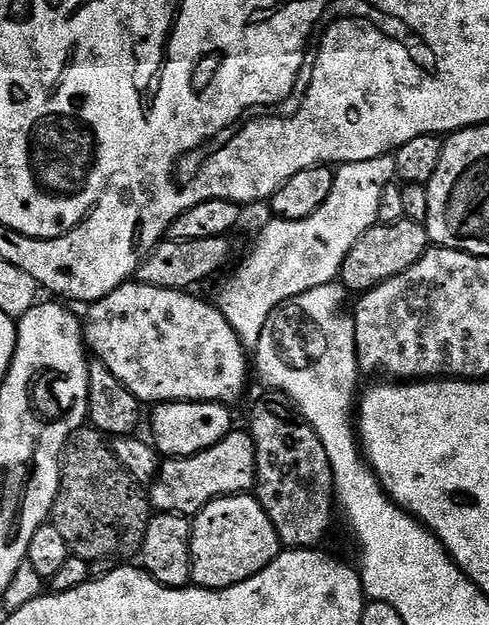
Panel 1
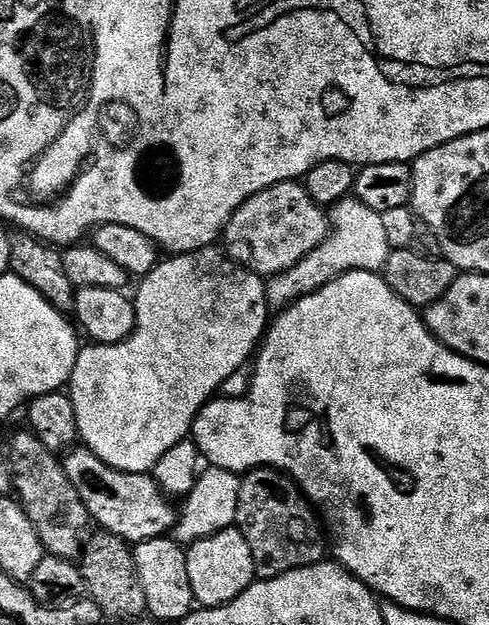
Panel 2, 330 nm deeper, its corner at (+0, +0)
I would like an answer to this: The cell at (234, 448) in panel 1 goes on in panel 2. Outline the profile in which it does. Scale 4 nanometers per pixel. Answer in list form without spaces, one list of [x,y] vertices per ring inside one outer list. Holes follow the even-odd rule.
[[[76,446],[63,457],[66,478],[74,482],[74,490],[82,497],[89,517],[100,523],[103,531],[114,534],[135,546],[143,540],[167,537],[176,527],[177,509],[173,501],[161,492],[155,479],[143,472],[123,472],[111,468],[90,449]]]

